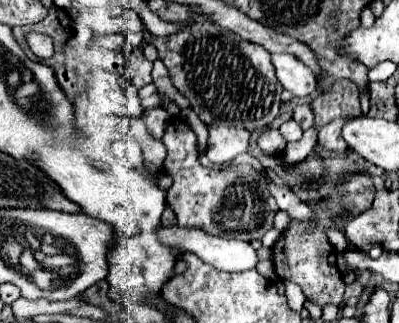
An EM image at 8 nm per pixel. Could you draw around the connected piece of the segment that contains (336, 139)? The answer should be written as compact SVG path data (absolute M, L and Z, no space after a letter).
M343 115L343 117L333 119L325 127L321 127L319 145L329 149L329 151L333 151L333 153L345 153L347 151L347 143L341 137L341 129L343 129L343 123L347 123L347 119L353 119L353 117L351 115Z

